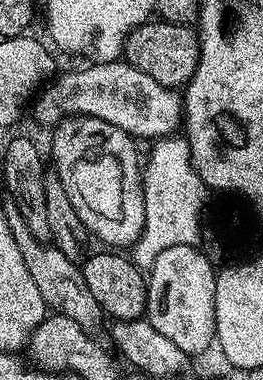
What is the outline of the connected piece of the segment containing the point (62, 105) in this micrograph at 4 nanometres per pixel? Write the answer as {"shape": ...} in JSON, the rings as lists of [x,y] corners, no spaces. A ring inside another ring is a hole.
{"shape":[[[124,59],[112,60],[106,64],[90,63],[81,67],[85,68],[78,72],[65,72],[61,77],[58,75],[32,101],[31,112],[33,108],[33,116],[39,123],[56,126],[70,116],[90,116],[111,122],[111,126],[119,126],[119,130],[128,136],[142,136],[146,142],[162,136],[172,136],[182,127],[182,97],[174,89],[155,82],[151,74],[143,74],[143,70],[125,63]]]}

